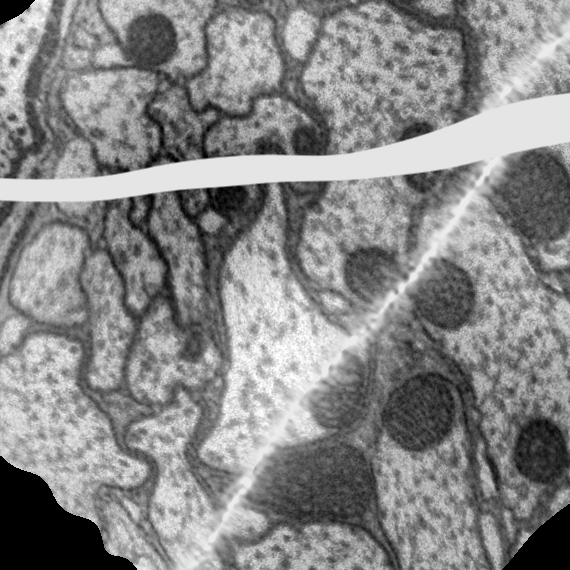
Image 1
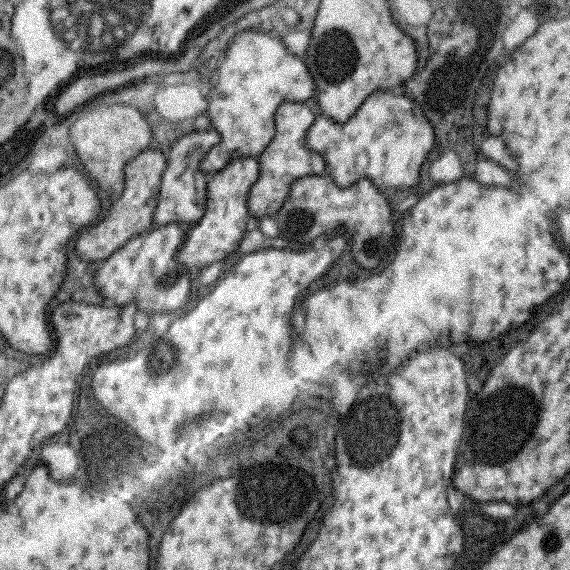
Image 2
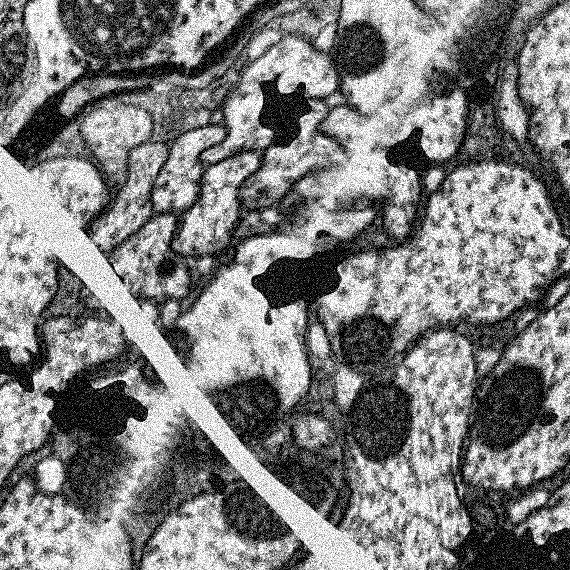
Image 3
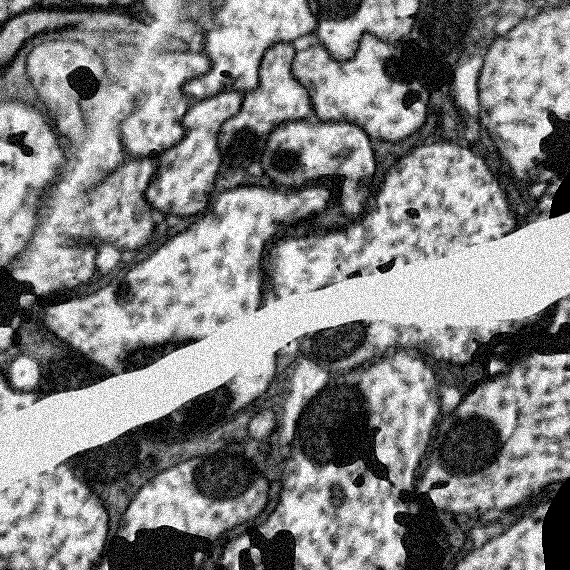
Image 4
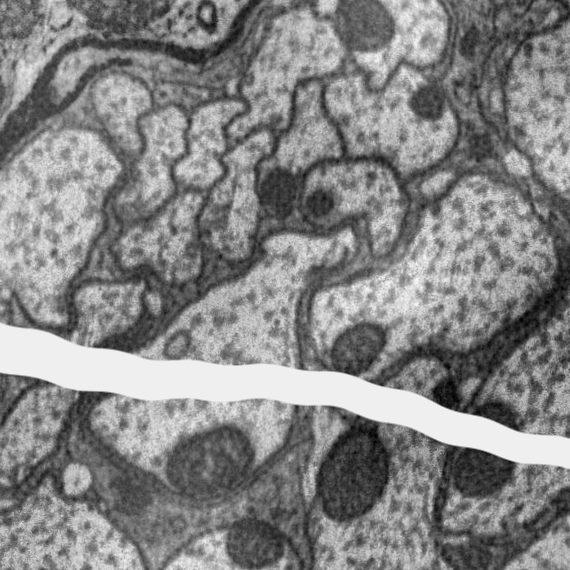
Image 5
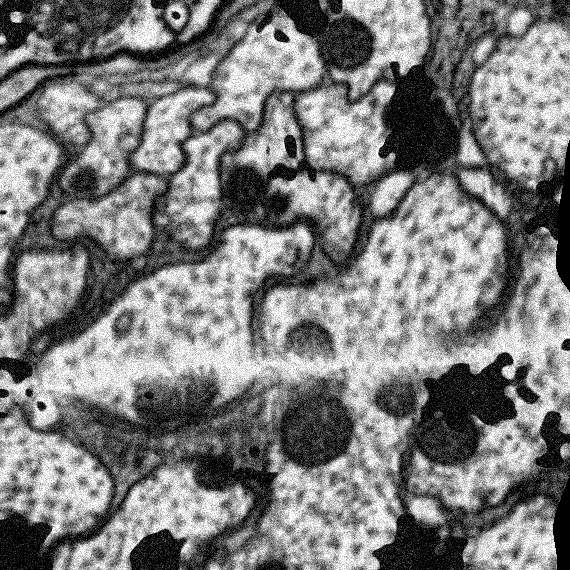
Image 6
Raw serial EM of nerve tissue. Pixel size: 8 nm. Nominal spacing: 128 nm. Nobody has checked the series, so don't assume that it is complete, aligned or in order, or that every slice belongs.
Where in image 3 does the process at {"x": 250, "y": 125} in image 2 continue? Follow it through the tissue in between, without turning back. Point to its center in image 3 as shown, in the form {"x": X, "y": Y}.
{"x": 287, "y": 75}

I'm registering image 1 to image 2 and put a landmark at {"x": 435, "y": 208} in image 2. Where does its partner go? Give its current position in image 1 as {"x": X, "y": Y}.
{"x": 324, "y": 71}

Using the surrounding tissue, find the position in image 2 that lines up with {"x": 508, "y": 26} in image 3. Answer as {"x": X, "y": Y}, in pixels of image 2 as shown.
{"x": 482, "y": 57}

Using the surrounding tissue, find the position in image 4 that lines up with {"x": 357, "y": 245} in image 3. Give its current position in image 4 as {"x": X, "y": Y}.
{"x": 313, "y": 220}

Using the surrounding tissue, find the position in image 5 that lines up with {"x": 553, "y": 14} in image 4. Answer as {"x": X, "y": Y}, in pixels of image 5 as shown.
{"x": 569, "y": 19}

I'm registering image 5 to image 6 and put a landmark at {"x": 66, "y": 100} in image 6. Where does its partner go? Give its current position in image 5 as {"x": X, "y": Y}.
{"x": 119, "y": 97}

